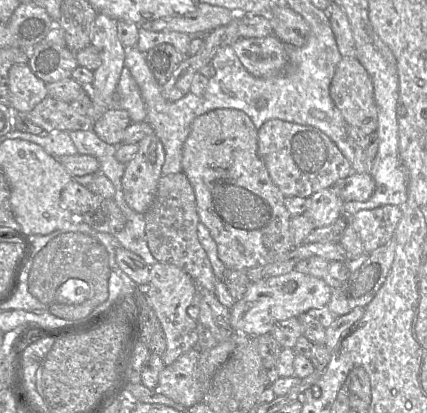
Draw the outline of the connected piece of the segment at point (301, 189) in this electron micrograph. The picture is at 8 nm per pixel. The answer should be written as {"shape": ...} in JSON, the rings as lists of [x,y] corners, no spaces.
{"shape":[[[270,119],[258,129],[258,154],[285,197],[309,198],[353,172],[352,163],[325,133],[309,125],[280,119]]]}

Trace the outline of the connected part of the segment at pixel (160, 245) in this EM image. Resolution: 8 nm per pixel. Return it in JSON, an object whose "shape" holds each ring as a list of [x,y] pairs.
{"shape":[[[183,172],[162,175],[150,208],[145,212],[145,233],[150,252],[158,262],[178,266],[195,281],[197,287],[215,291],[216,276],[206,251],[198,240],[200,222],[194,189]]]}

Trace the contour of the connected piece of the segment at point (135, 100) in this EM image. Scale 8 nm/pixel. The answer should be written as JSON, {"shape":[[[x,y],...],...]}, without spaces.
{"shape":[[[126,67],[122,68],[116,86],[114,105],[126,110],[132,123],[146,120],[145,103],[135,80]]]}

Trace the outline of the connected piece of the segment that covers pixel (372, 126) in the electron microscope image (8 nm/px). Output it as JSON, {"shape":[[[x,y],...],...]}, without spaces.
{"shape":[[[342,57],[330,82],[330,97],[348,125],[369,135],[377,130],[372,80],[355,57]]]}

